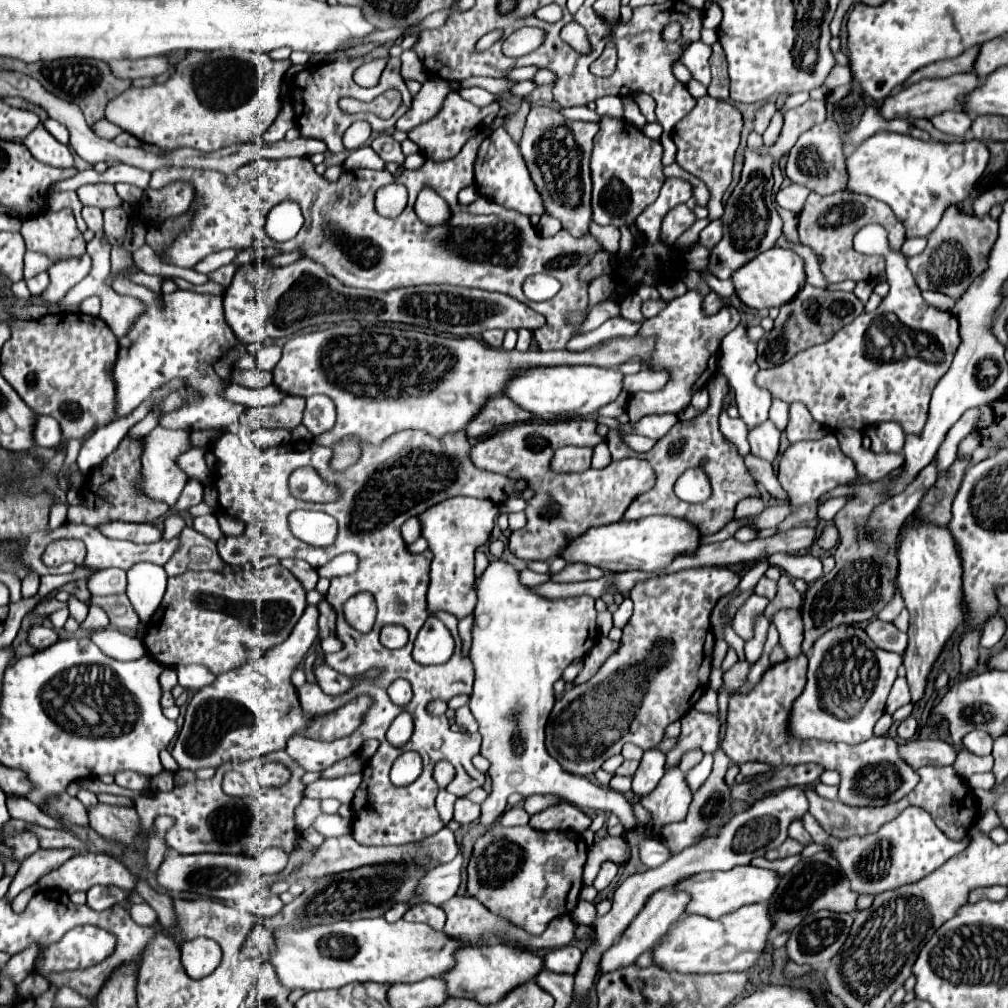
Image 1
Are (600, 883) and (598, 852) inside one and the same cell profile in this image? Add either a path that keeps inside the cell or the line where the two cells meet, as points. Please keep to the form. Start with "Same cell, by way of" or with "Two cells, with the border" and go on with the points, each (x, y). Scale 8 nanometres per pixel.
Two cells, with the border (592, 885), (603, 863), (610, 861), (618, 865), (618, 868)

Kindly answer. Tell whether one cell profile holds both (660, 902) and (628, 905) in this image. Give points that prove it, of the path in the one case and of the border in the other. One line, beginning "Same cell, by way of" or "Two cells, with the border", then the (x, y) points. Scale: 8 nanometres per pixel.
Two cells, with the border (599, 966), (603, 953), (625, 932), (625, 929), (629, 927), (635, 920), (635, 917), (643, 910), (647, 901), (661, 889), (672, 888)

